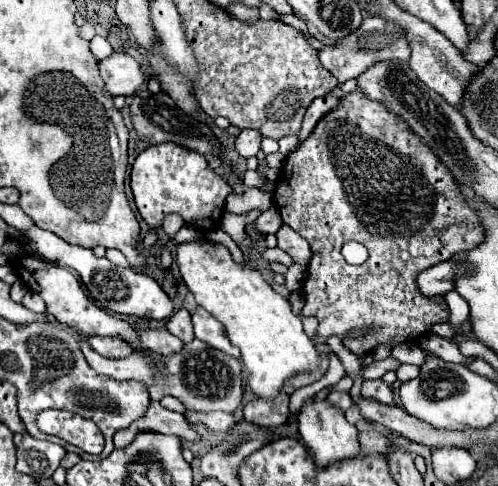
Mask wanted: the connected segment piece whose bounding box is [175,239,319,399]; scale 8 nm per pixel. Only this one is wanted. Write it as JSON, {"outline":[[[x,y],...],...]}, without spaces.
{"outline":[[[205,239],[179,243],[175,259],[195,301],[225,325],[231,343],[241,349],[245,383],[255,397],[271,399],[289,377],[313,371],[319,365],[319,353],[305,335],[301,319],[293,315],[289,301],[275,293],[255,267],[235,263],[225,245]]]}

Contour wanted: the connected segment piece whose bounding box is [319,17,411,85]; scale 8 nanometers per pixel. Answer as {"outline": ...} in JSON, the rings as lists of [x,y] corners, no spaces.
{"outline":[[[369,17],[363,21],[363,27],[359,27],[359,31],[351,33],[347,39],[343,39],[333,47],[325,47],[319,53],[319,59],[321,65],[339,81],[339,85],[343,85],[347,79],[355,79],[357,75],[361,75],[373,63],[391,61],[391,59],[407,61],[409,55],[411,55],[409,41],[405,37],[405,31],[397,23],[391,23],[383,17]]]}

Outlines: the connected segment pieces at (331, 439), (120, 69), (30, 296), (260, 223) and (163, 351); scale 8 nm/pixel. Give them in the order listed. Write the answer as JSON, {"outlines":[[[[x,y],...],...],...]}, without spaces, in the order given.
{"outlines":[[[[305,401],[299,415],[297,415],[297,423],[299,423],[299,433],[307,445],[307,449],[313,453],[315,463],[319,463],[321,467],[327,467],[329,463],[335,463],[337,459],[347,459],[347,457],[355,457],[359,455],[359,441],[357,441],[357,429],[355,425],[351,425],[345,419],[345,413],[329,403],[329,401]]],[[[113,53],[111,57],[99,61],[99,73],[109,95],[127,97],[139,89],[143,81],[147,81],[139,63],[129,53]]],[[[29,291],[25,297],[23,297],[23,301],[21,301],[27,309],[31,309],[33,313],[45,313],[45,303],[43,303],[43,299],[39,297],[39,295],[35,295],[33,291]]],[[[271,207],[271,209],[267,209],[267,211],[263,211],[259,217],[257,217],[257,227],[259,227],[259,231],[261,233],[277,233],[277,229],[283,225],[283,221],[281,221],[281,215],[279,215],[279,211],[275,209],[275,207]]],[[[143,329],[139,331],[139,343],[143,351],[151,351],[159,355],[171,355],[175,351],[181,351],[183,347],[183,341],[171,335],[167,329]]]]}

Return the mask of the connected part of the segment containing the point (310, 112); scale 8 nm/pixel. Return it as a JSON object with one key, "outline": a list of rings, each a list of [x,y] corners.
{"outline":[[[339,87],[333,89],[331,93],[315,99],[315,101],[311,103],[311,107],[307,109],[307,115],[305,115],[305,119],[303,119],[303,127],[301,127],[301,131],[299,131],[297,135],[299,135],[301,139],[309,137],[309,135],[313,133],[313,129],[315,129],[315,123],[317,123],[319,119],[323,119],[327,113],[331,113],[333,109],[337,109],[341,99],[343,99],[343,91],[341,91]]]}

